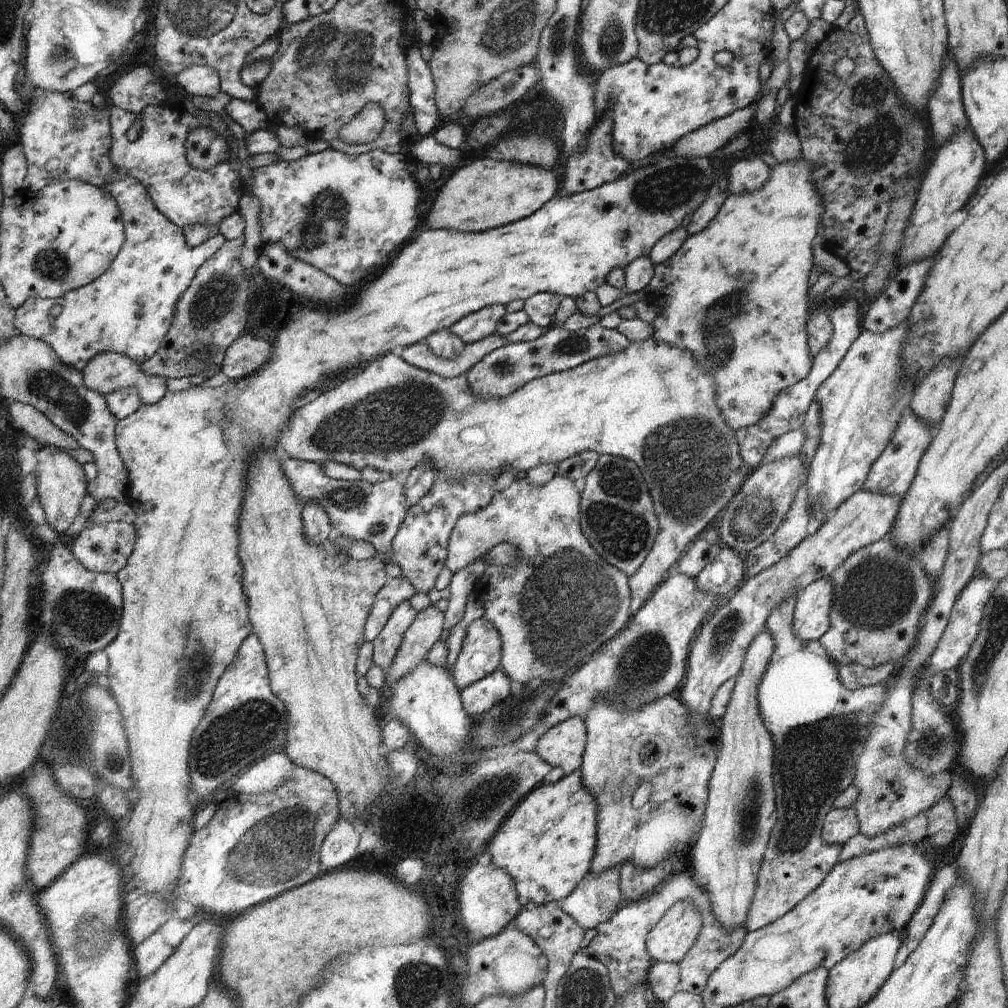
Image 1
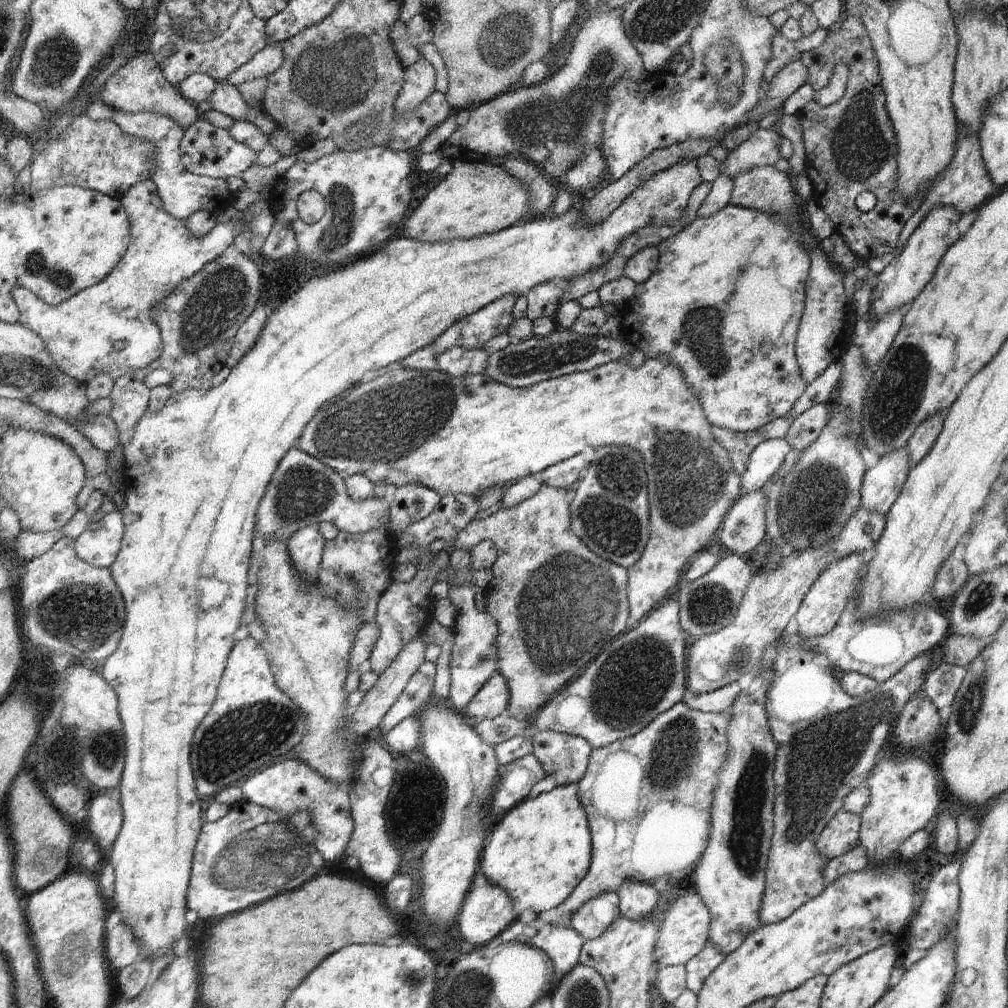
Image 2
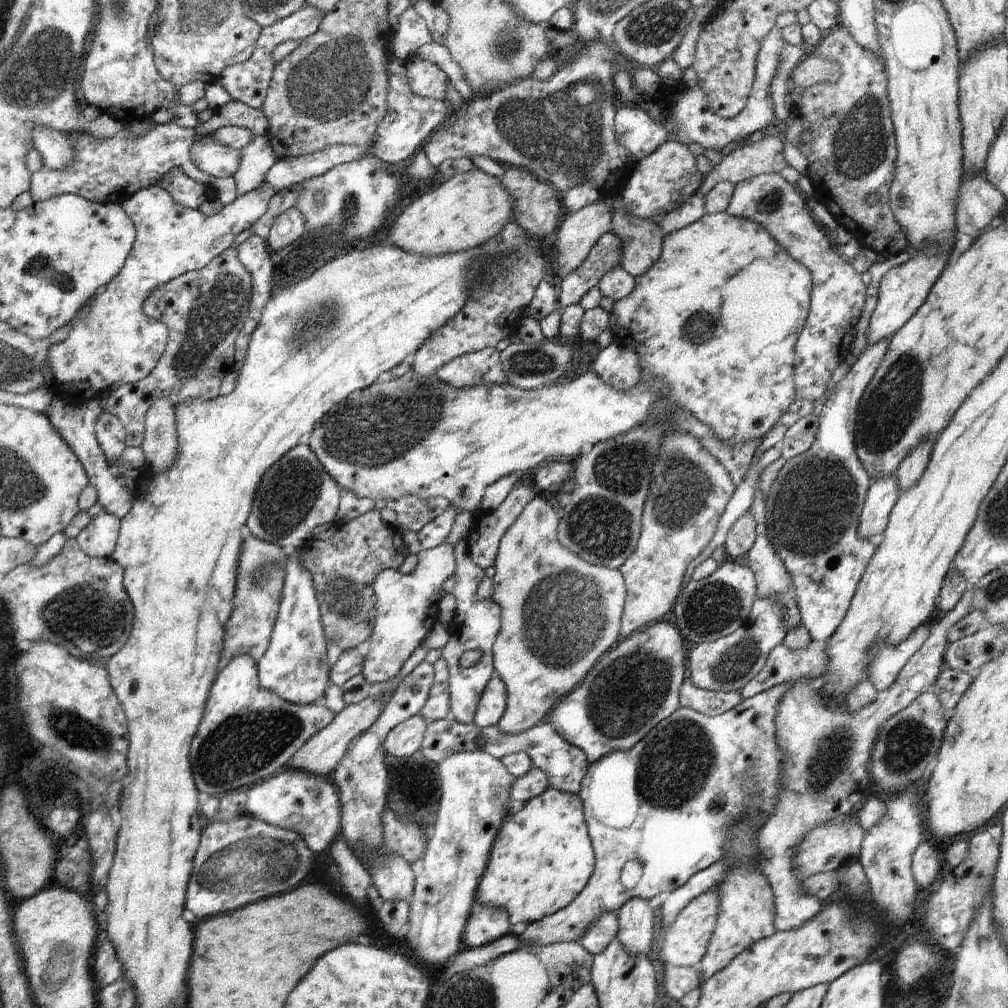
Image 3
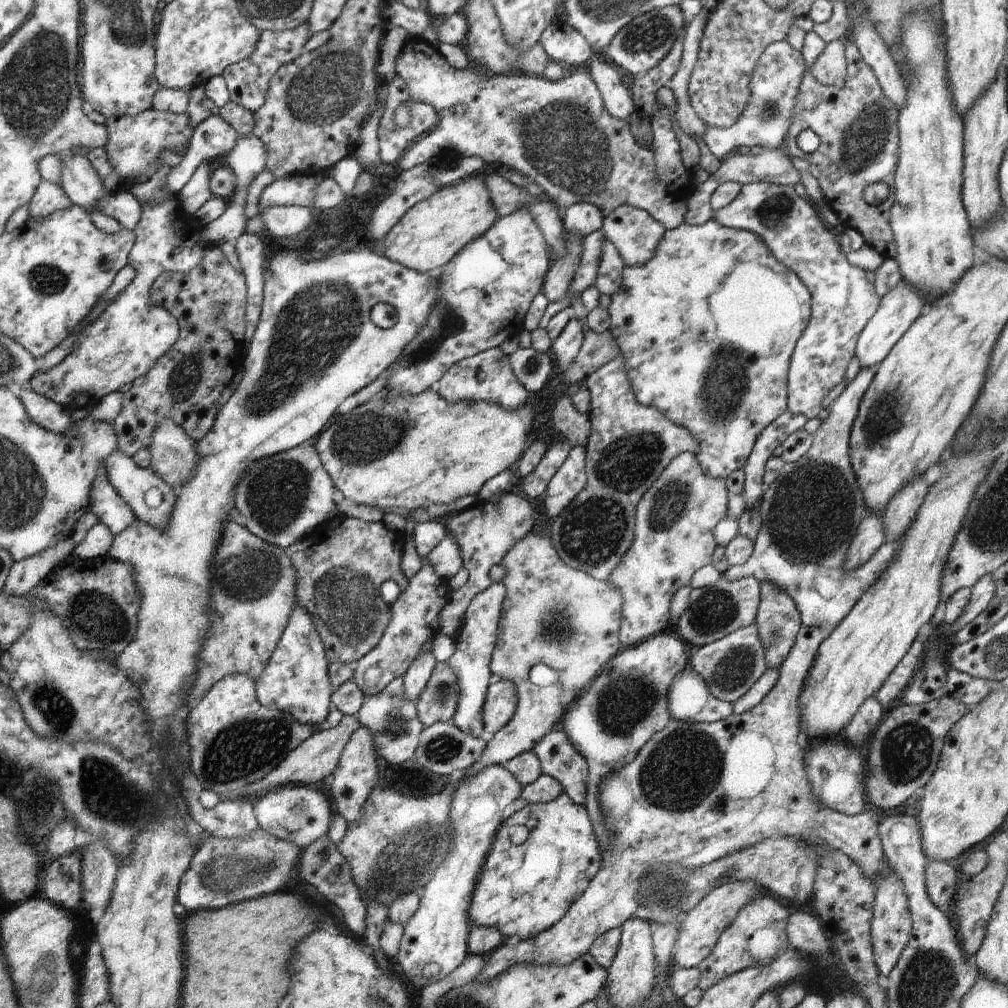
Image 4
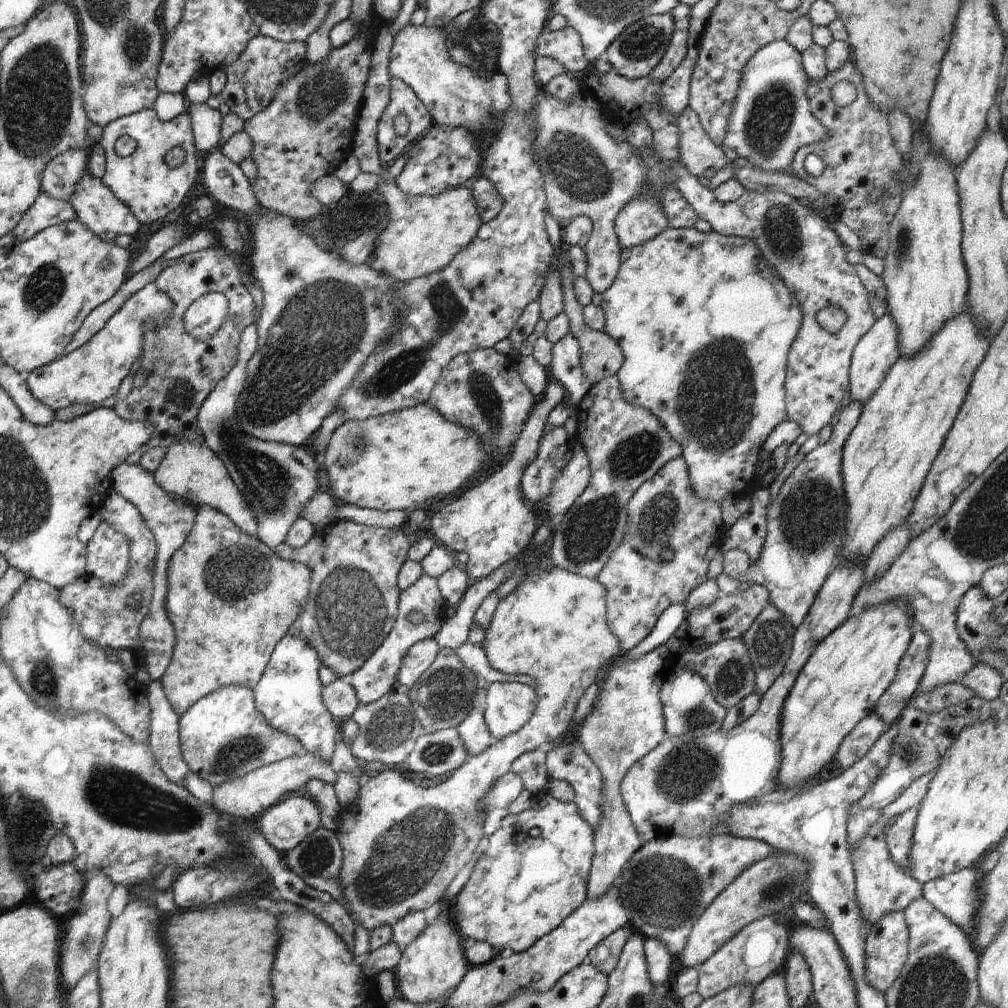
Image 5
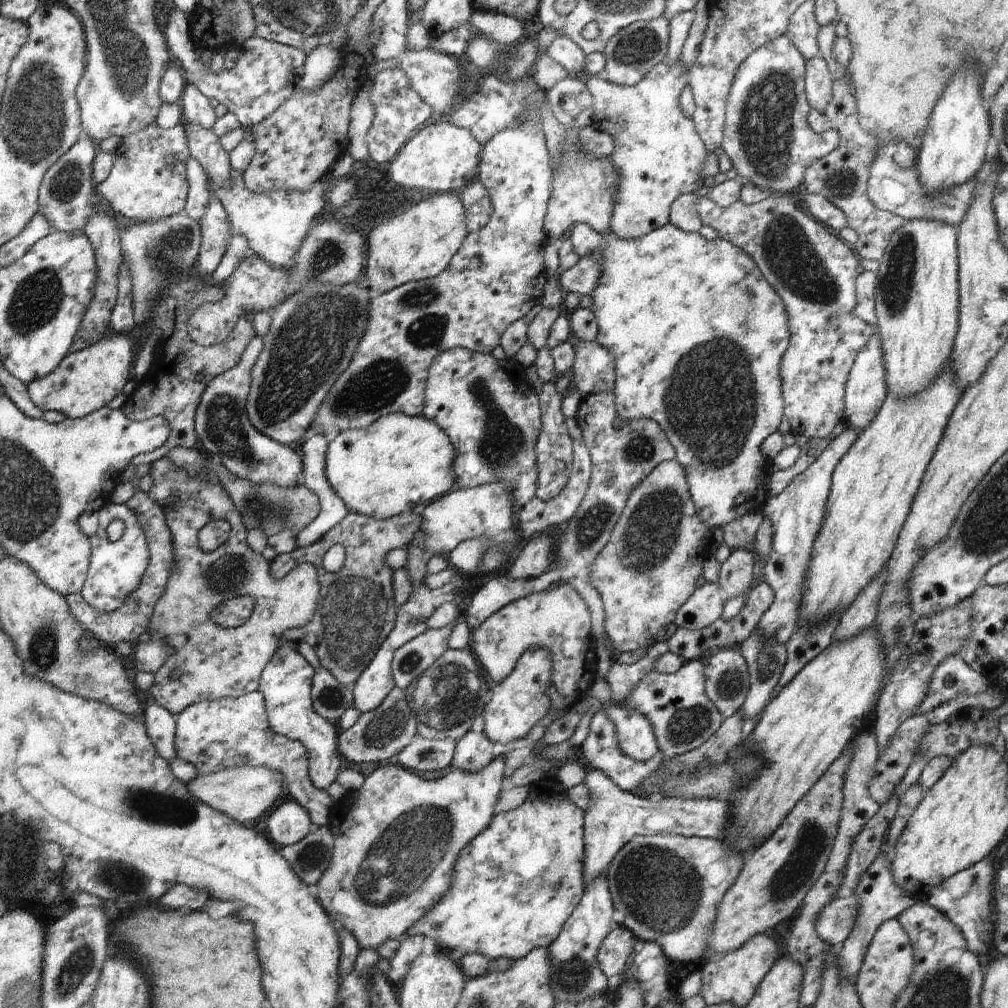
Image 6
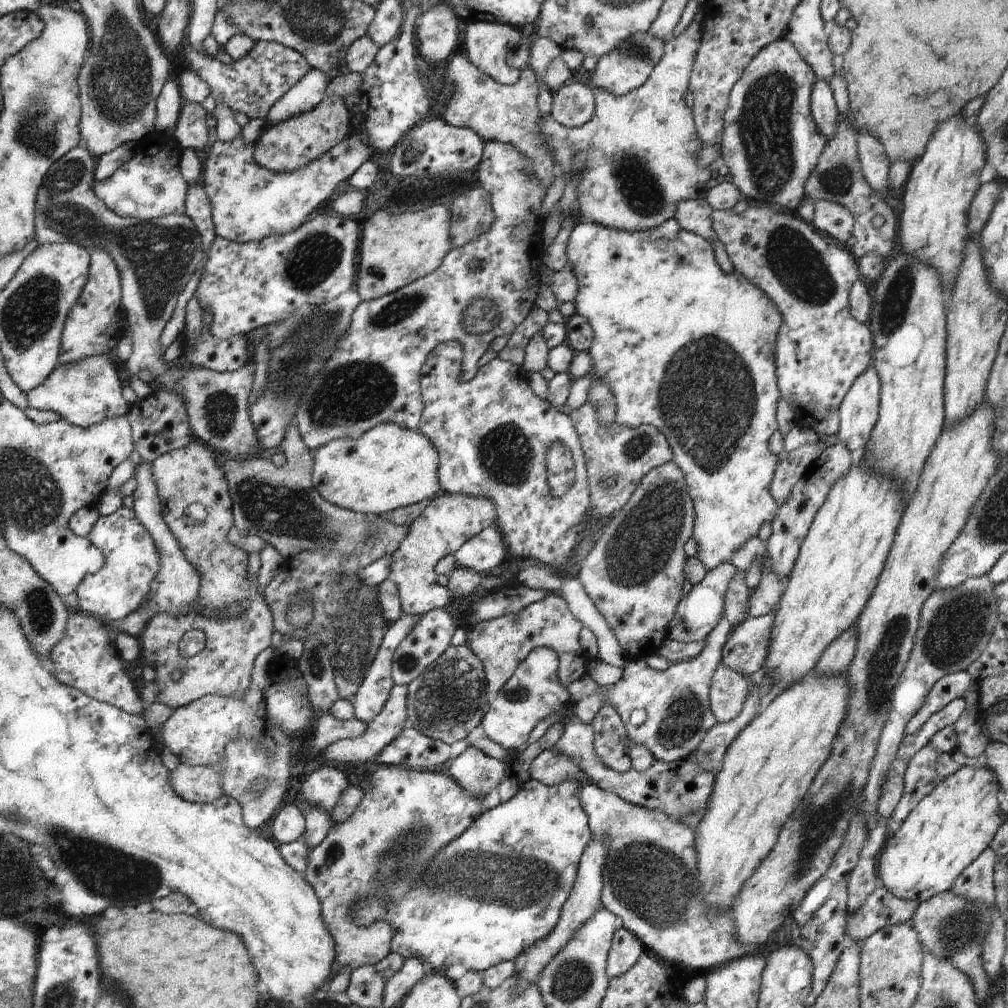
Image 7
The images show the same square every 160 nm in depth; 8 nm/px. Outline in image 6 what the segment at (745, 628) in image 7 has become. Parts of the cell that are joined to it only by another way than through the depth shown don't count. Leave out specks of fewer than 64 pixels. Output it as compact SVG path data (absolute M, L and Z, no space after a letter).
M850 426L831 440L830 445L807 468L796 476L777 496L763 497L765 504L760 510L769 518L773 528L772 552L763 566L762 582L768 583L774 592L774 602L758 621L757 632L760 637L770 636L780 644L786 644L797 629L799 604L802 603L803 582L807 577L807 568L811 564L811 550L816 535L819 533L825 515L825 506L832 484L836 465L850 450L858 438L856 429Z

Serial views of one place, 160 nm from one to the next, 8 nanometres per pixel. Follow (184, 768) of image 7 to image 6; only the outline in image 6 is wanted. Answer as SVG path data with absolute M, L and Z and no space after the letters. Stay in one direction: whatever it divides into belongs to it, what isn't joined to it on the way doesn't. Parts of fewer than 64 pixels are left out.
M244 766L220 770L220 772L208 775L198 773L194 782L190 782L186 786L190 790L190 794L204 804L230 816L235 822L244 823L256 820L266 811L273 810L276 800L284 795L282 793L283 782L282 772L276 772L276 770L270 770L264 766Z

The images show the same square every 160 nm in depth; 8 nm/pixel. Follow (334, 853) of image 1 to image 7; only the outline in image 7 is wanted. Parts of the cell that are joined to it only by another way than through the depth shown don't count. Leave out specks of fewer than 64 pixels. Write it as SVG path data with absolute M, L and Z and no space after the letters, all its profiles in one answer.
M294 803L279 810L270 823L272 836L280 843L297 841L305 831L305 816Z

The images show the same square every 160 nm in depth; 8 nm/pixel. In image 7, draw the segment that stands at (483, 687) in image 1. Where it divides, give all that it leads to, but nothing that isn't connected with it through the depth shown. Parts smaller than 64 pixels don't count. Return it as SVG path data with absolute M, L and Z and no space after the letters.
M538 647L530 652L490 703L490 709L481 720L483 734L506 750L522 750L527 745L529 732L539 722L568 706L572 708L568 689L557 679L558 669L559 660L552 649Z

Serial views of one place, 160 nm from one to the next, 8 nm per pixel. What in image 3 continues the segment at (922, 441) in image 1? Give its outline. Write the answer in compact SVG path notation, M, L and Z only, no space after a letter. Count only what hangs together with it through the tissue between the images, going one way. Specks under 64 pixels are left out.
M894 475L873 480L867 490L858 534L865 541L877 541L886 530L889 514L899 499L900 490Z

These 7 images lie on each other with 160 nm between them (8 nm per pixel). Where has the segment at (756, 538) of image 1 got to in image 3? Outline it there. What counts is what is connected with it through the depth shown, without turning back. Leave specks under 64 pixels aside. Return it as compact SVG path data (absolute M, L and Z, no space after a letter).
M748 512L743 514L728 531L724 548L729 560L746 556L755 543L755 522Z

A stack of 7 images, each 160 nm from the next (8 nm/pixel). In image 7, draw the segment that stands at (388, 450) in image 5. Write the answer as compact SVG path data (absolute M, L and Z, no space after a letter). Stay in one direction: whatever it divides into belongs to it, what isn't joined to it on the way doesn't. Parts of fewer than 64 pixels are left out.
M380 423L360 438L327 441L313 454L314 488L336 506L382 517L393 510L440 494L437 470L439 452L418 430L396 423Z

